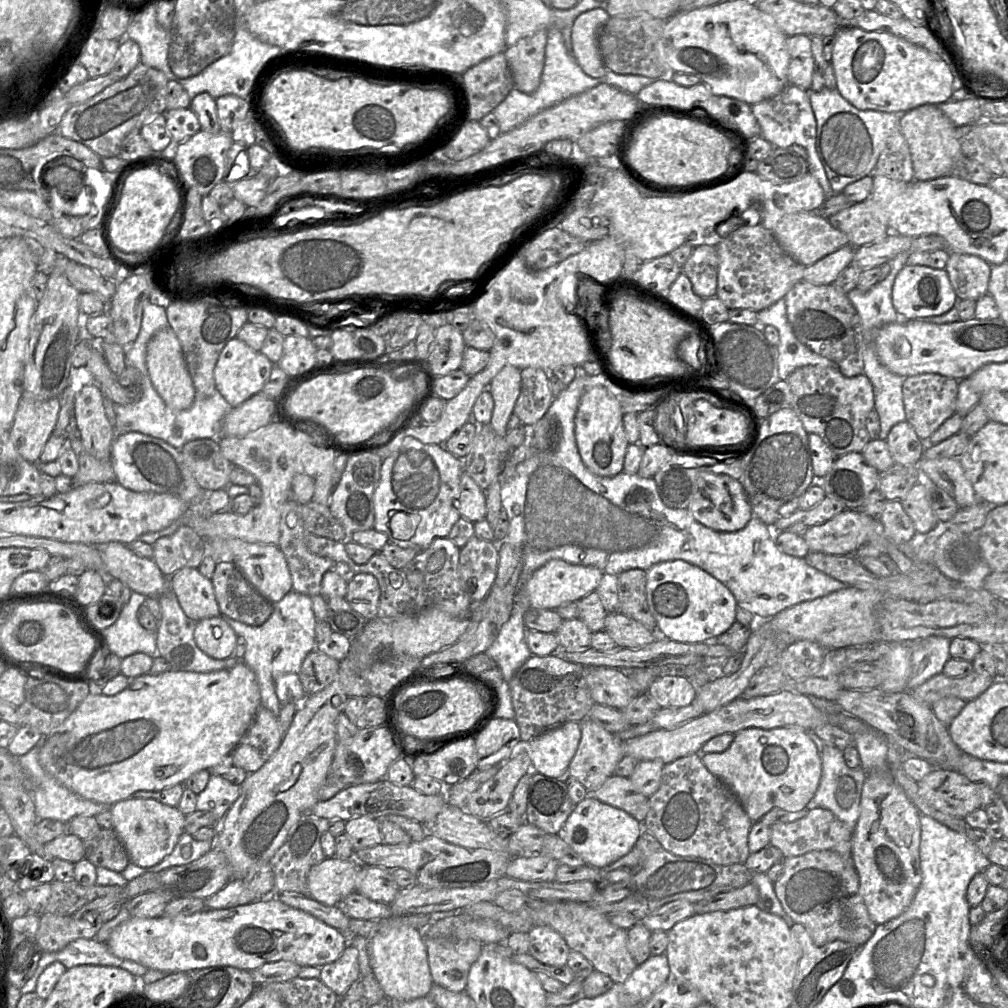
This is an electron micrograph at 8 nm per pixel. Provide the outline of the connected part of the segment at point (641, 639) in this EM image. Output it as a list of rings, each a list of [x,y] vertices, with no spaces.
[[[607,613],[604,631],[618,647],[623,648],[643,647],[657,639],[657,636],[641,623],[621,613]]]

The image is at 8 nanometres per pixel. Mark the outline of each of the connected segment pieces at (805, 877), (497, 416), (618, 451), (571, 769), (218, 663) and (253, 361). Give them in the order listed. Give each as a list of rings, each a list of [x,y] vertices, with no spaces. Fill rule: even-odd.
[[[812,851],[797,857],[785,858],[783,860],[783,866],[784,868],[782,876],[774,883],[774,891],[776,896],[779,899],[783,909],[793,920],[793,922],[796,924],[801,924],[805,927],[815,945],[822,946],[835,940],[842,940],[857,946],[863,946],[871,938],[877,925],[870,918],[867,907],[860,894],[859,876],[852,863],[852,853],[851,858],[843,858],[840,854],[834,851]]]
[[[506,365],[494,376],[486,388],[494,400],[490,425],[500,436],[506,435],[507,423],[513,414],[515,403],[521,392],[521,385],[521,369]]]
[[[604,386],[587,388],[575,415],[575,439],[584,465],[594,474],[613,477],[623,471],[629,442],[623,426],[623,411],[618,400]]]
[[[588,718],[580,722],[580,729],[581,739],[568,766],[567,775],[577,779],[588,792],[594,792],[614,775],[618,762],[624,756],[623,741]]]
[[[170,588],[158,600],[161,606],[162,619],[157,629],[157,655],[164,657],[171,665],[172,670],[200,673],[212,672],[230,669],[241,660],[236,657],[214,659],[199,649],[194,640],[194,630],[197,622],[184,613],[178,599]]]
[[[235,337],[222,349],[215,365],[216,389],[232,407],[237,407],[263,389],[273,366],[274,364],[260,351],[253,350]]]

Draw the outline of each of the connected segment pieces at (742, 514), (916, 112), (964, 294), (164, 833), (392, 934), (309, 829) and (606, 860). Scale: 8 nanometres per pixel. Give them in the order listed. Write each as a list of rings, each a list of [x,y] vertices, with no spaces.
[[[702,472],[696,481],[694,495],[687,508],[694,519],[704,526],[719,532],[735,532],[743,529],[753,513],[742,484],[724,474]]]
[[[924,104],[908,112],[900,119],[899,128],[906,139],[912,158],[914,180],[931,180],[950,176],[958,160],[966,157],[956,138],[954,123],[933,104]]]
[[[950,253],[945,270],[958,300],[977,301],[988,294],[992,265],[979,256]]]
[[[127,798],[111,805],[113,830],[124,845],[129,861],[140,867],[151,867],[170,855],[185,831],[185,817],[178,807],[151,798]]]
[[[403,925],[380,932],[369,940],[369,956],[372,972],[389,1002],[427,997],[433,980],[423,931]]]
[[[304,814],[303,818],[291,829],[283,845],[270,859],[274,873],[274,892],[296,892],[307,895],[307,876],[310,869],[322,862],[326,856],[321,847],[321,836],[328,831],[330,820],[313,814]]]
[[[588,793],[584,800],[575,805],[560,835],[585,864],[601,869],[630,852],[643,829],[643,823],[626,811],[606,804]]]

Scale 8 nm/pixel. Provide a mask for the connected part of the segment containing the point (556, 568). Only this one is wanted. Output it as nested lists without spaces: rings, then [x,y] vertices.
[[[553,559],[537,569],[524,583],[524,592],[530,608],[554,610],[568,602],[579,601],[594,592],[603,576],[603,572],[593,566],[569,564]]]

